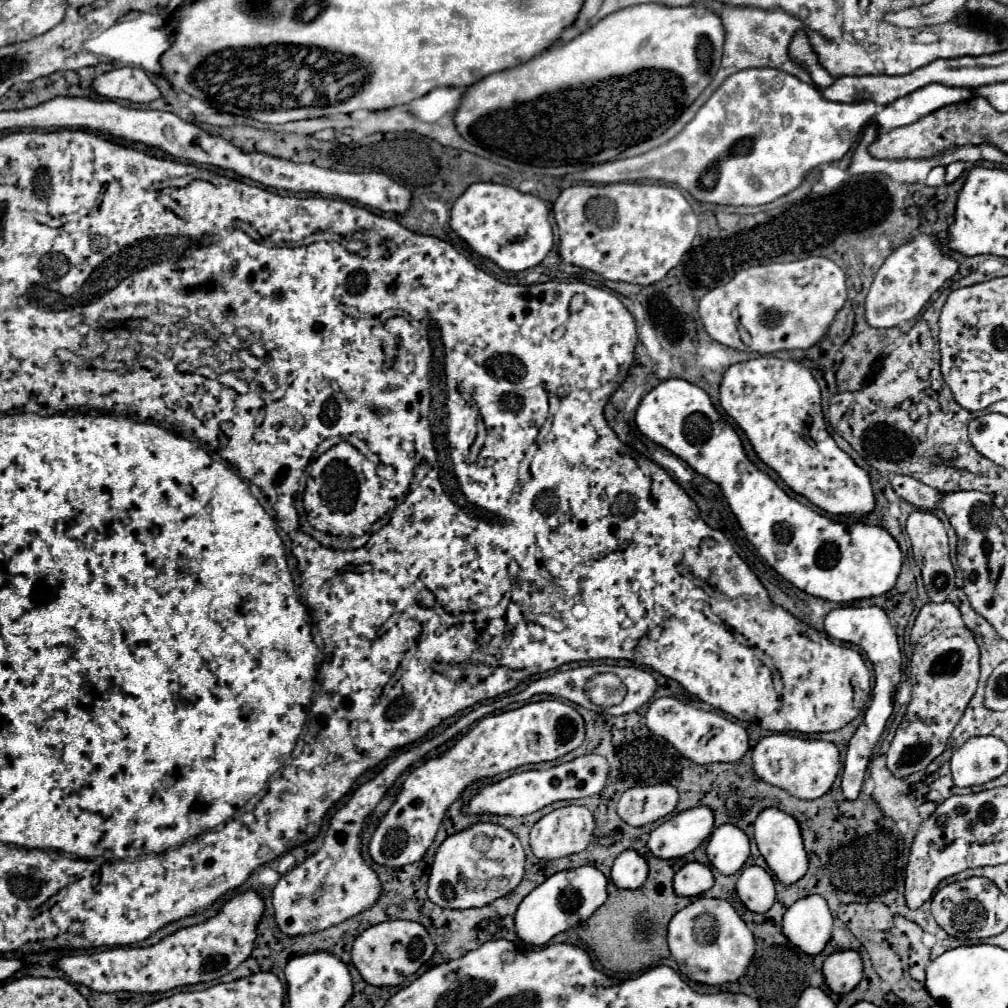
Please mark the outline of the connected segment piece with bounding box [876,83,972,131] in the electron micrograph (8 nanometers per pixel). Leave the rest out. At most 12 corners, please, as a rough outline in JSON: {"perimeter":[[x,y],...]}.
{"perimeter":[[932,83],[880,109],[880,131],[972,97],[970,89]]}

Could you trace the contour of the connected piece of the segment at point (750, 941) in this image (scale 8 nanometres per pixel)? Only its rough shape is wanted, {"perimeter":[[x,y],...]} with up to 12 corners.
{"perimeter":[[698,897],[668,923],[692,981],[744,975],[754,935],[726,899]]}

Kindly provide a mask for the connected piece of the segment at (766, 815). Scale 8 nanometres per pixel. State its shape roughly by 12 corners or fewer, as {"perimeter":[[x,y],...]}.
{"perimeter":[[762,809],[756,845],[778,881],[806,873],[800,825],[792,815]]}

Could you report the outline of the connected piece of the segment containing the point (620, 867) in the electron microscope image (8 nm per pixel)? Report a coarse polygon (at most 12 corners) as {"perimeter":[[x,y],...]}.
{"perimeter":[[628,849],[612,865],[620,889],[638,889],[648,877],[646,859]]}

